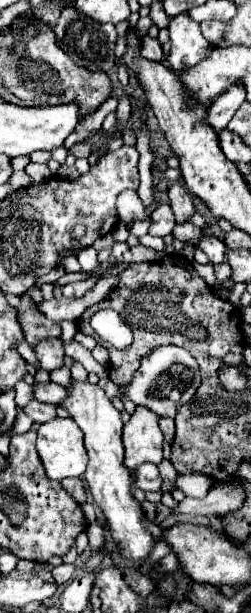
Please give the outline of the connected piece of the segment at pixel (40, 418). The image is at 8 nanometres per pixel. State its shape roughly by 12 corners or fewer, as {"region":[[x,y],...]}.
{"region":[[32,400],[24,412],[38,424],[56,418],[56,406]]}

